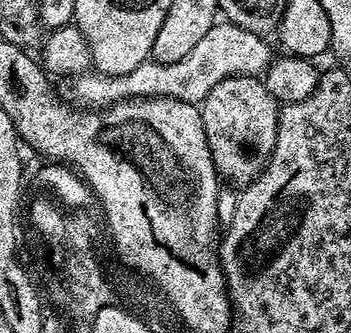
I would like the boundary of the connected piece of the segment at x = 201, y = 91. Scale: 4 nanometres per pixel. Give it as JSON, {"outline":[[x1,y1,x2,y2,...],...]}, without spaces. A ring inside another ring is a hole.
{"outline":[[216,22,209,30,209,34,205,34,205,38,201,38,201,42,197,42,197,46,193,46,193,50,189,54,185,54,185,58,181,58,181,62,173,62,172,64,148,62,137,66,137,70,133,70,124,76,105,76,102,74,75,76,73,80,75,96,80,100,76,101,91,110,107,108,110,104,116,104,122,100,134,100,145,96,168,96,198,105,207,97,209,90,213,90,213,86,217,86,217,82,221,82,226,76,259,76,266,73,273,61,273,53,271,54,271,48,267,43,268,41,264,37,253,34,249,30,241,29,239,25]]}

